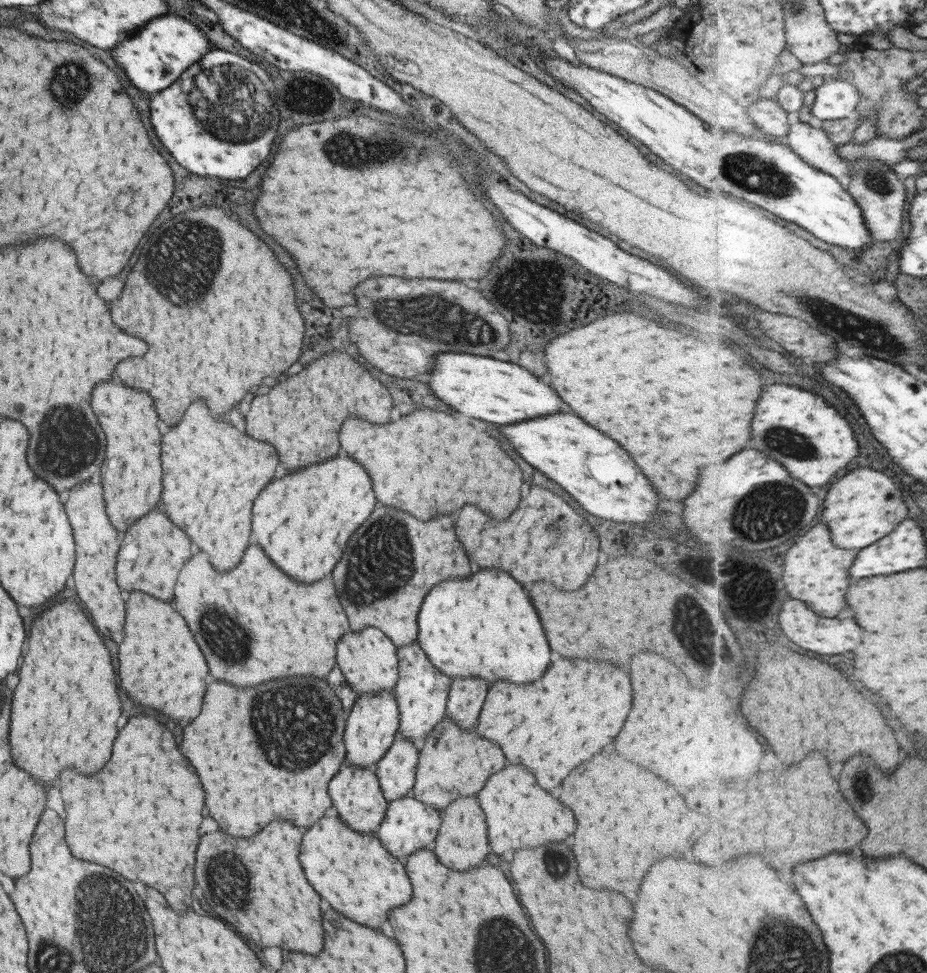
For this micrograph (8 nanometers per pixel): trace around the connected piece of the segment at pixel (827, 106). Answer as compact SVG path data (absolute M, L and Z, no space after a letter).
M827 79L817 90L817 99L811 109L814 117L822 121L853 120L859 116L862 95L858 87L846 79Z

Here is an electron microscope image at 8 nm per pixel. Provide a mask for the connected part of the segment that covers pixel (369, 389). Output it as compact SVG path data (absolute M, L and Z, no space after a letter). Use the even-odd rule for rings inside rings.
M330 352L308 364L304 372L290 382L276 386L264 396L256 396L250 406L246 432L256 440L270 442L278 450L282 466L292 472L336 456L340 450L338 430L350 414L372 424L390 422L392 398L386 386L382 386L382 382L378 382L368 370L358 366L350 355ZM284 396L288 400L288 404L284 404L286 408L276 408L280 400L284 402Z

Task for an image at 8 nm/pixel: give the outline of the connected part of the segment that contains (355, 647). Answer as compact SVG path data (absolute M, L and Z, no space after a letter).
M369 626L360 632L347 632L338 642L337 665L348 681L349 687L360 696L376 694L381 690L391 692L399 679L397 646L379 628Z

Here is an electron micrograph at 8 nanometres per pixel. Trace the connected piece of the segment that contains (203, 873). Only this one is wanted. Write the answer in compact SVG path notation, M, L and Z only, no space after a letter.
M282 820L270 822L270 826L248 840L232 840L224 832L202 836L196 852L196 882L204 892L210 914L218 914L218 918L230 922L240 936L260 948L278 946L314 956L322 952L324 928L320 898L308 884L298 862L300 842L302 832Z

